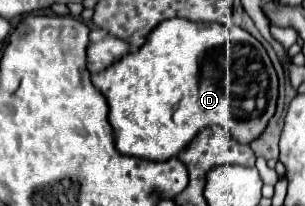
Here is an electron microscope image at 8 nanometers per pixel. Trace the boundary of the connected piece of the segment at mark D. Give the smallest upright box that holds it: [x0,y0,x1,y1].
[91,18,277,160]

